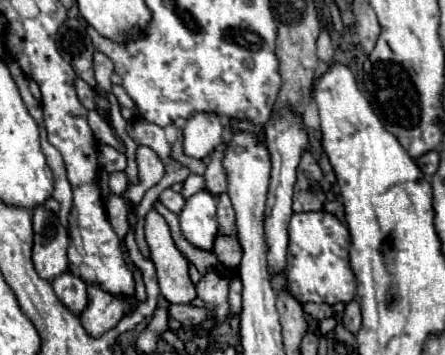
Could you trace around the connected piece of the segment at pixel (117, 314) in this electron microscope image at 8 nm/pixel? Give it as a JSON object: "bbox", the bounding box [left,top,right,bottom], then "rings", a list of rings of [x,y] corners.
{"bbox":[81,285,127,337],"rings":[[[87,285],[87,293],[89,305],[81,315],[81,323],[91,337],[101,337],[109,329],[117,327],[117,323],[123,319],[127,301],[121,301],[121,297],[113,297],[103,289],[97,289],[97,285]]]}

